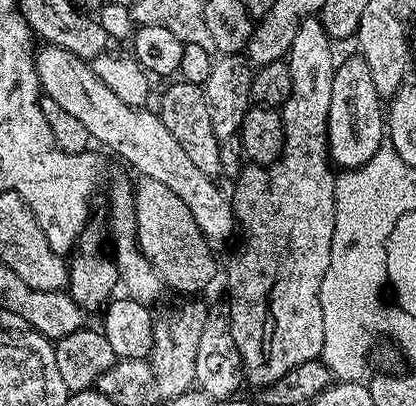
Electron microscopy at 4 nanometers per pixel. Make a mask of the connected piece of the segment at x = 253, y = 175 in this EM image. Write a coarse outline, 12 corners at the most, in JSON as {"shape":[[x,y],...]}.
{"shape":[[321,18],[275,163],[232,191],[228,322],[255,389],[319,358],[334,231]]}

